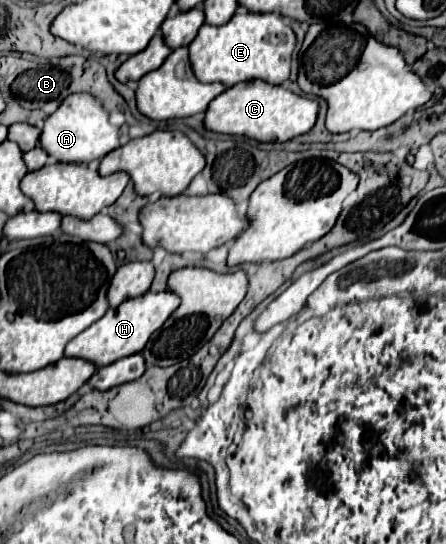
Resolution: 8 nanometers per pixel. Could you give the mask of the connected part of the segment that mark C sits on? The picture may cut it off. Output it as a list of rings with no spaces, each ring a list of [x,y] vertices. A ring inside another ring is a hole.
[[[261,80],[239,82],[219,94],[205,110],[203,126],[205,130],[217,134],[247,136],[257,142],[287,142],[293,136],[305,134],[313,128],[317,120],[317,102],[305,96],[297,96],[283,86],[273,86]]]

